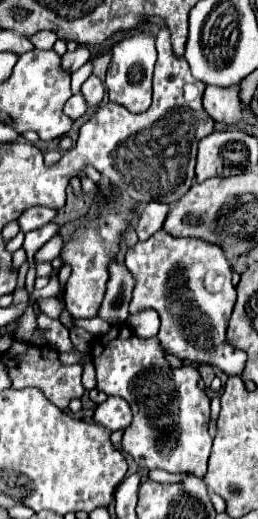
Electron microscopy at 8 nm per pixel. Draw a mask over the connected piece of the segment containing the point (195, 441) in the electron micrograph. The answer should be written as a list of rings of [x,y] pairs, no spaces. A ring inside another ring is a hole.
[[[112,324],[110,330],[94,340],[94,366],[96,366],[96,388],[124,398],[132,408],[132,422],[124,428],[122,450],[128,452],[136,464],[144,470],[166,470],[180,472],[180,458],[206,458],[200,450],[210,450],[212,438],[208,436],[208,416],[210,416],[210,398],[206,392],[198,388],[200,372],[194,366],[182,364],[180,368],[172,368],[166,360],[166,350],[162,348],[158,336],[140,338],[132,334],[126,324]]]

